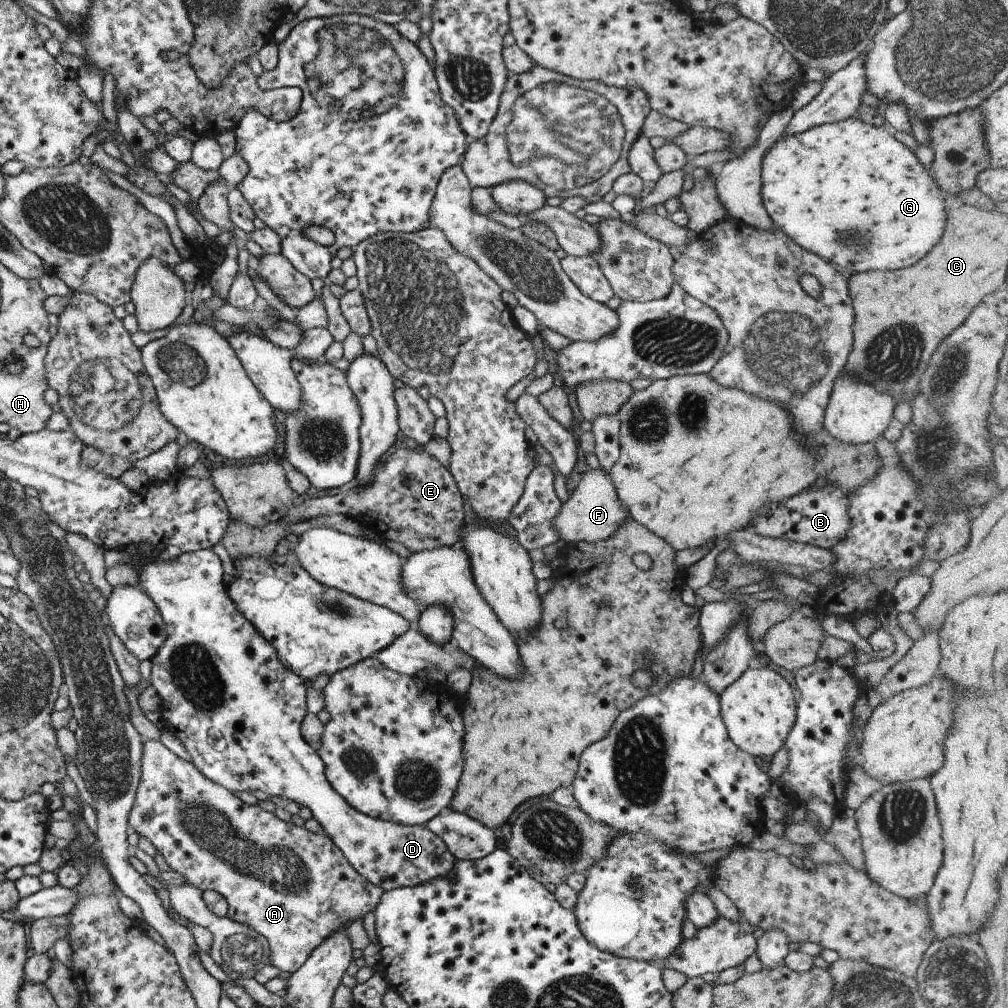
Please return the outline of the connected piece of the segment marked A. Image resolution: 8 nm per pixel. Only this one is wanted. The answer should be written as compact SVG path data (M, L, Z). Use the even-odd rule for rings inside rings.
M143 740L141 752L139 782L135 790L132 809L128 814L128 825L131 827L131 832L137 832L137 834L149 840L156 852L164 858L169 870L175 872L175 874L179 874L179 876L183 876L185 885L194 886L202 891L209 889L217 892L221 898L225 898L225 902L227 902L227 914L225 914L225 917L233 920L233 922L237 922L237 924L243 924L243 926L255 930L257 934L261 934L267 940L267 946L269 946L269 964L271 966L275 966L281 972L295 972L325 938L331 936L333 932L345 931L346 927L353 920L363 918L367 912L374 910L382 893L381 888L373 886L360 874L357 874L357 871L353 870L351 865L345 860L341 851L323 832L310 832L303 826L296 826L290 821L285 822L277 818L272 812L263 810L259 806L243 803L226 788L205 778L192 762L186 762L178 758L173 752L163 746L160 741Z

